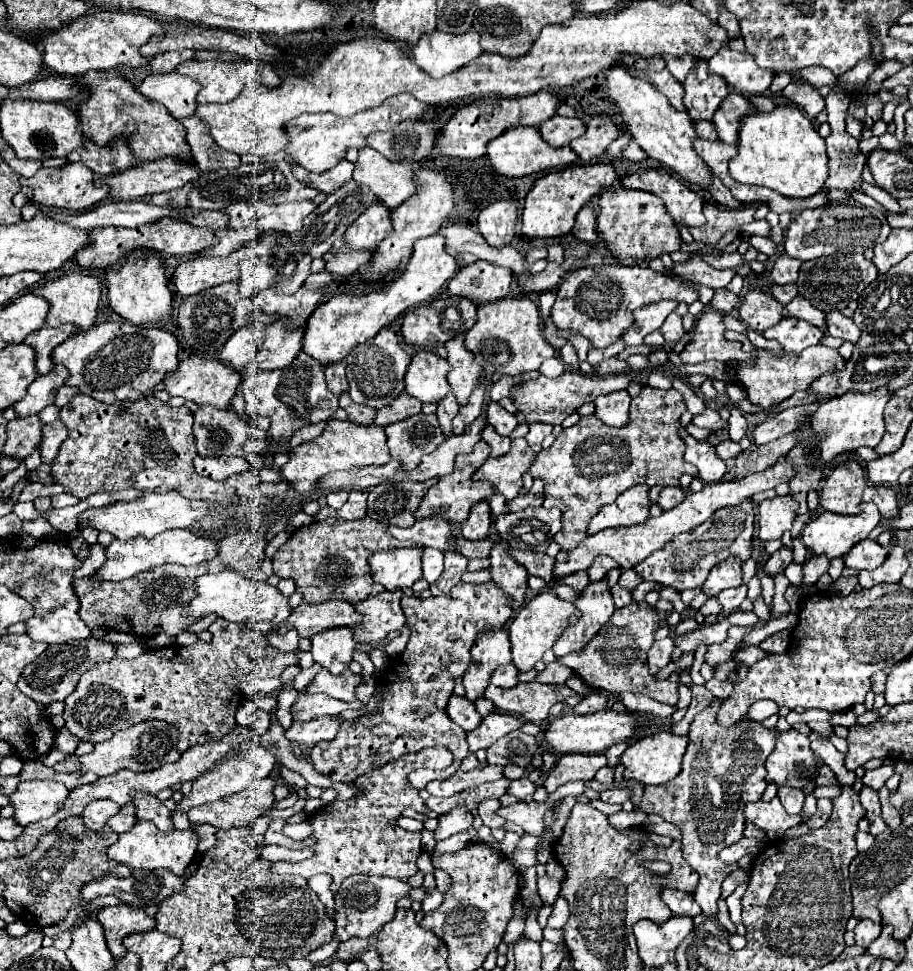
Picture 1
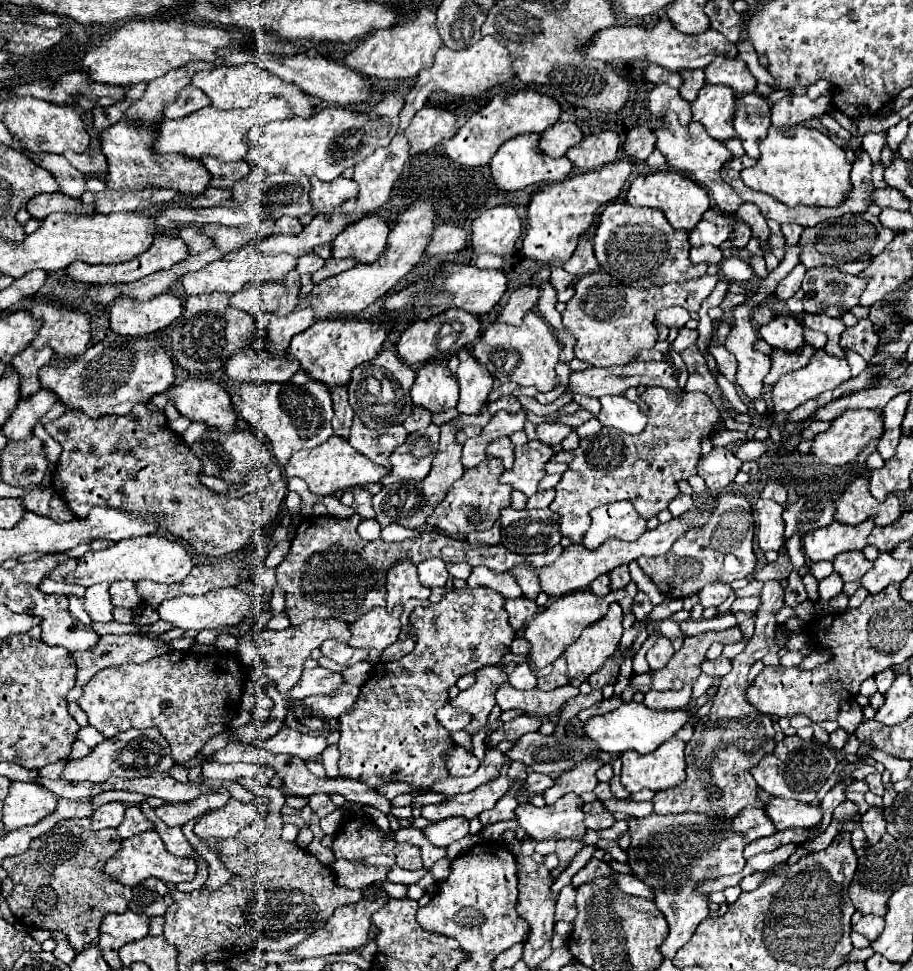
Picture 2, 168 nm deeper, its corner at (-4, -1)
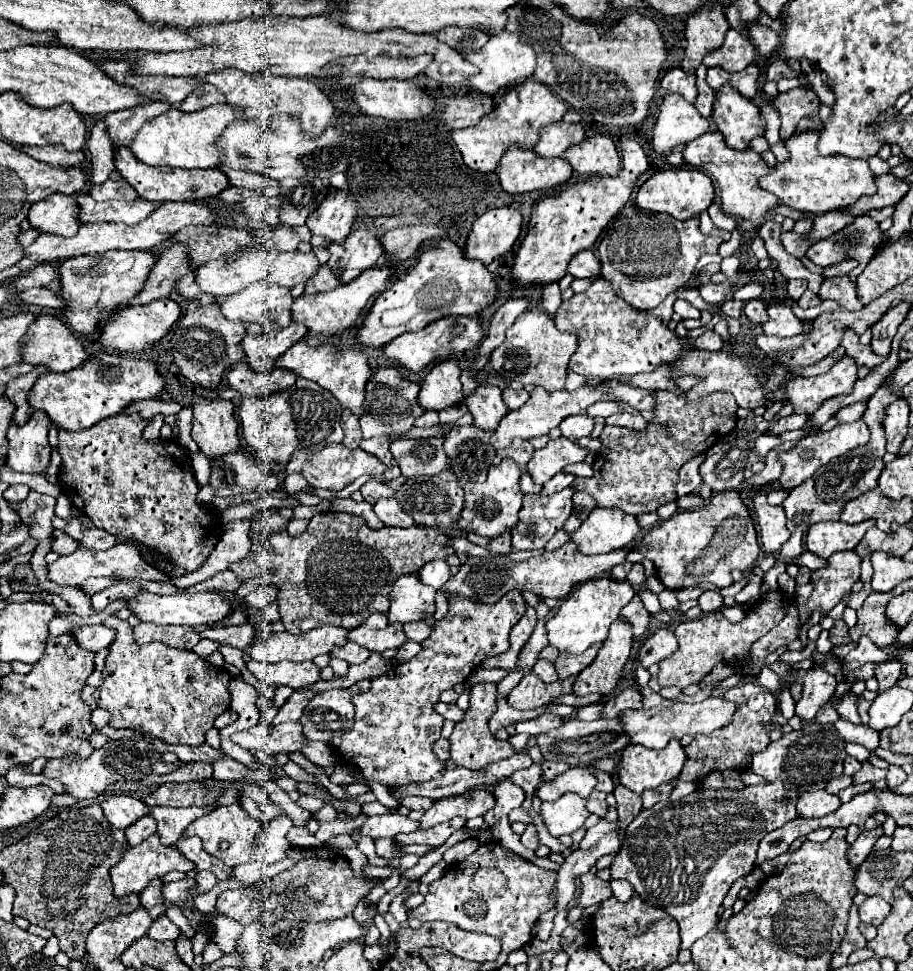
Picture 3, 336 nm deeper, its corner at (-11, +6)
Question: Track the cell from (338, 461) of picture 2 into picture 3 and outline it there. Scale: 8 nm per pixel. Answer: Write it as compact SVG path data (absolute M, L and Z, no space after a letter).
M327 445L325 449L321 449L321 453L293 453L285 471L301 473L307 479L309 487L341 491L343 487L347 487L361 475L381 475L385 471L385 465L381 461L377 461L377 457L365 453L363 449L349 451L345 445Z

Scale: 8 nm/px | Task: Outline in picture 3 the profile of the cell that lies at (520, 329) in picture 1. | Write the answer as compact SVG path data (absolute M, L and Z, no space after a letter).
M525 311L513 327L507 329L507 339L491 353L491 367L505 381L521 381L543 389L559 391L565 387L567 363L577 349L577 337L557 331L553 319L541 311Z

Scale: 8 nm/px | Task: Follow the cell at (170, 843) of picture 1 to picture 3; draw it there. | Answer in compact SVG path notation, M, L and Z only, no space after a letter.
M153 835L153 837L145 839L141 845L129 847L127 853L123 855L123 859L111 869L111 881L113 881L113 885L115 885L115 887L113 887L113 895L115 895L115 897L125 897L125 895L129 895L129 893L141 893L141 891L149 885L151 879L163 877L163 875L167 875L167 873L171 873L171 871L183 871L183 873L187 873L187 871L191 871L191 869L195 869L195 865L193 865L189 859L185 859L183 853L179 853L175 847L165 849L165 847L157 841L157 837Z

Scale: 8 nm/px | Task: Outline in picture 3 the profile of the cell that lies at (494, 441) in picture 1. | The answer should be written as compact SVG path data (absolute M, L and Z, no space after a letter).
M513 441L511 447L497 451L493 463L499 465L505 457L511 457L515 463L519 463L521 469L525 469L525 465L529 463L529 459L533 457L533 451L535 451L535 449L533 449L533 445L531 445L529 441Z

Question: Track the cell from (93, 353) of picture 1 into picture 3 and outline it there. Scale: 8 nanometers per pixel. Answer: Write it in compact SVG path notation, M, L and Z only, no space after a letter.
M101 353L93 361L73 369L71 373L43 373L29 391L29 407L47 413L57 429L81 431L97 421L117 415L133 401L153 399L161 393L165 381L157 373L157 365L139 357L123 357L117 353Z

